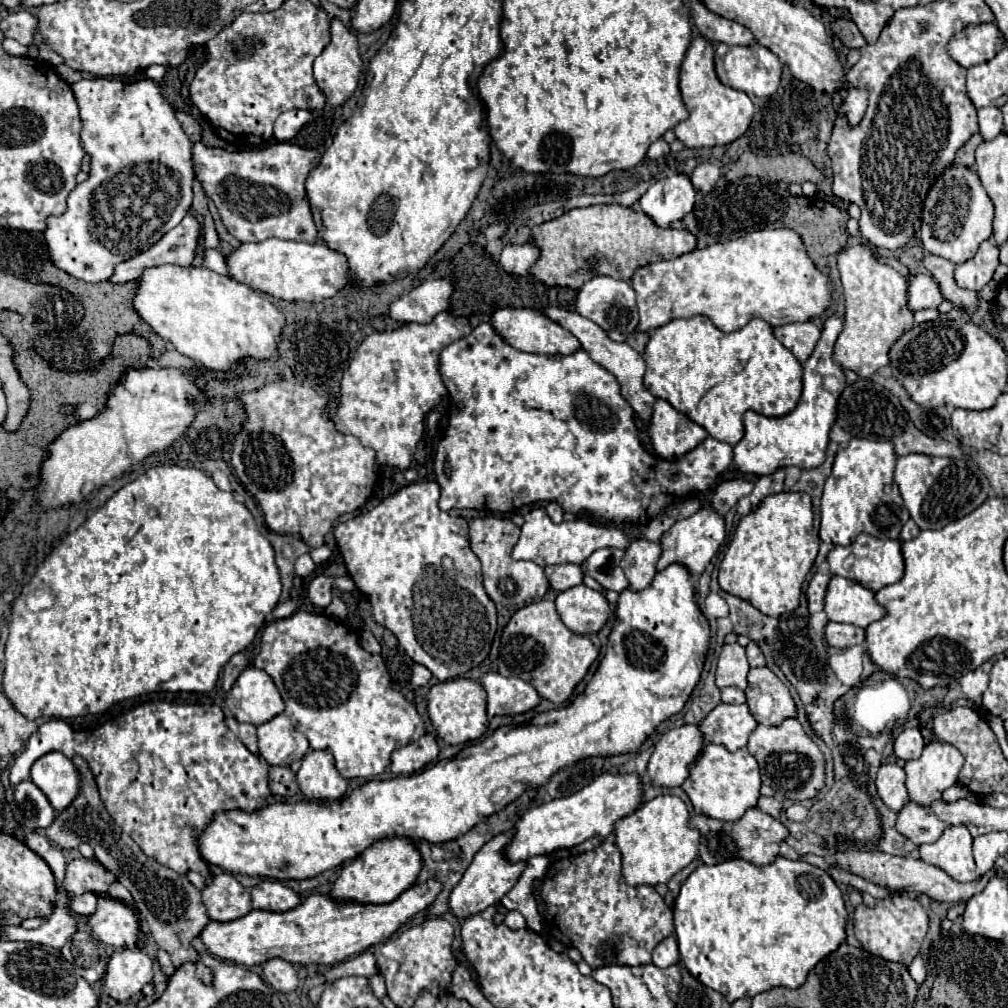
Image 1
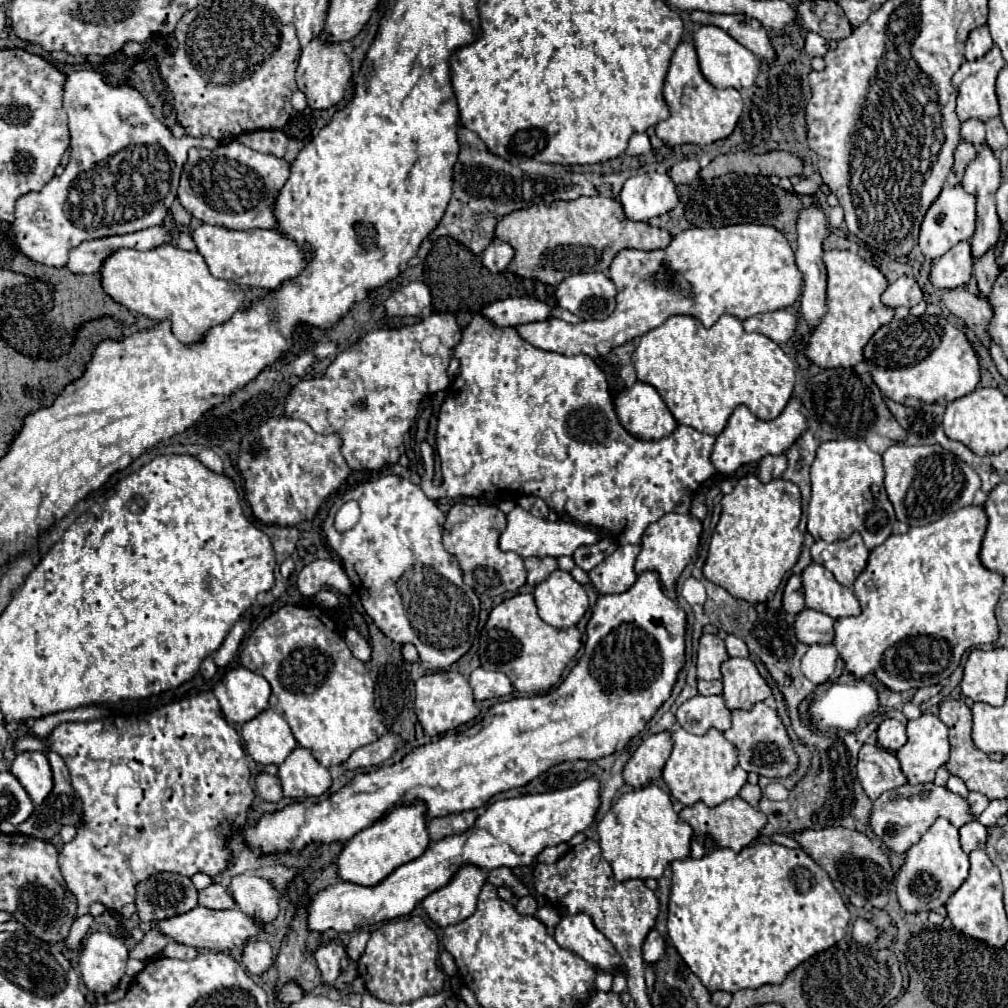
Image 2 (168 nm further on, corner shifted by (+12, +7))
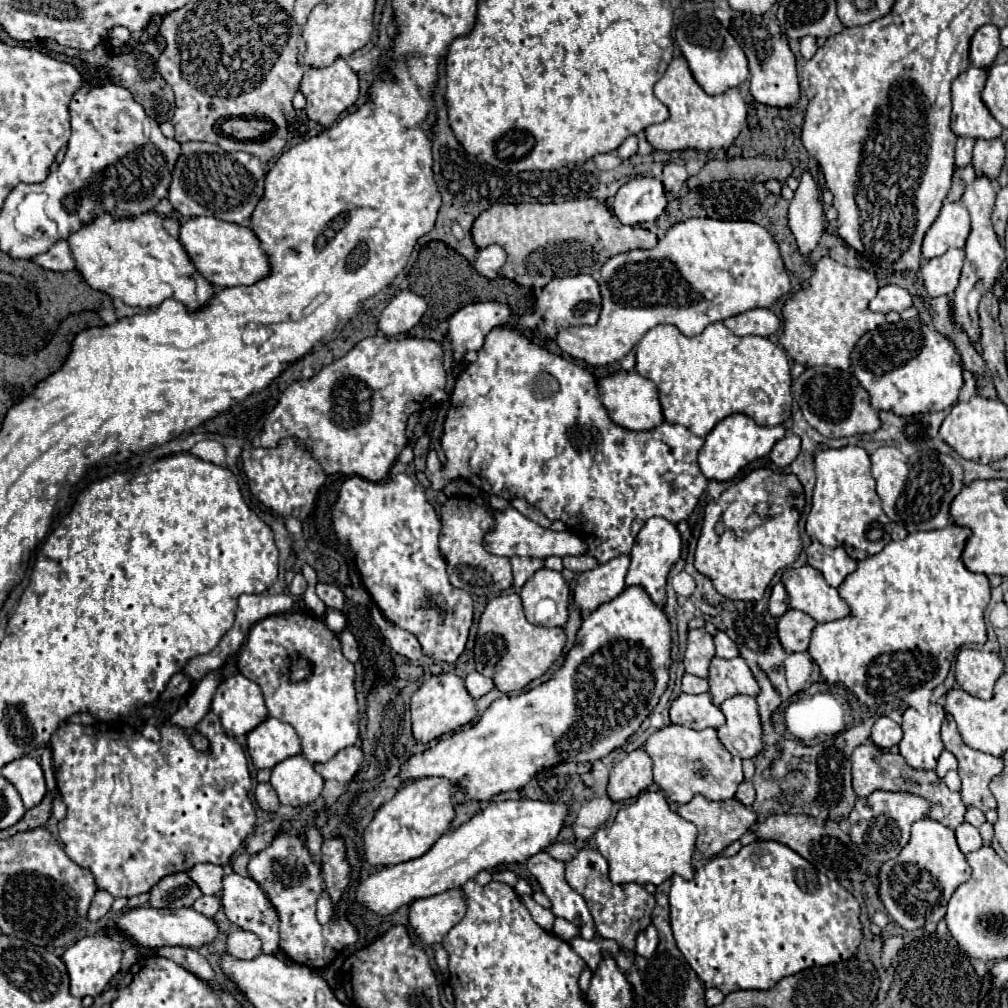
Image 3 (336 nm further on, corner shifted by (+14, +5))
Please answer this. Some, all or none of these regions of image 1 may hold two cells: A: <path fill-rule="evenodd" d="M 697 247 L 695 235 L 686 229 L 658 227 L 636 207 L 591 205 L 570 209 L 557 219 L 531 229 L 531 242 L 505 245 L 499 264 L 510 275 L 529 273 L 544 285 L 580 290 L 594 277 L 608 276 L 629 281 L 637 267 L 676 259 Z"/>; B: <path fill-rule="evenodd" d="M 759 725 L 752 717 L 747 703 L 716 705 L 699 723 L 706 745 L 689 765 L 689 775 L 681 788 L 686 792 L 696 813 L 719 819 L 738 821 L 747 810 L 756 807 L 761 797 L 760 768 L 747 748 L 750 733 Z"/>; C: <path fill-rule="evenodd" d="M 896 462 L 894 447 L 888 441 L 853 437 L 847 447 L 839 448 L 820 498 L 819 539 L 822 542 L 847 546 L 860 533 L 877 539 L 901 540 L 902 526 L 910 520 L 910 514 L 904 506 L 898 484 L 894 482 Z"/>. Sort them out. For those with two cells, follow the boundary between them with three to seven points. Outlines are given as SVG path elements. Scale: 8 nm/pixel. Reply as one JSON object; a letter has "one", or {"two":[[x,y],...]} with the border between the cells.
{"A":{"two":[[531,241],[538,249],[539,256],[529,268],[530,272]]},"B":{"two":[[707,742],[721,744],[731,751],[737,748],[746,748]]},"C":"one"}

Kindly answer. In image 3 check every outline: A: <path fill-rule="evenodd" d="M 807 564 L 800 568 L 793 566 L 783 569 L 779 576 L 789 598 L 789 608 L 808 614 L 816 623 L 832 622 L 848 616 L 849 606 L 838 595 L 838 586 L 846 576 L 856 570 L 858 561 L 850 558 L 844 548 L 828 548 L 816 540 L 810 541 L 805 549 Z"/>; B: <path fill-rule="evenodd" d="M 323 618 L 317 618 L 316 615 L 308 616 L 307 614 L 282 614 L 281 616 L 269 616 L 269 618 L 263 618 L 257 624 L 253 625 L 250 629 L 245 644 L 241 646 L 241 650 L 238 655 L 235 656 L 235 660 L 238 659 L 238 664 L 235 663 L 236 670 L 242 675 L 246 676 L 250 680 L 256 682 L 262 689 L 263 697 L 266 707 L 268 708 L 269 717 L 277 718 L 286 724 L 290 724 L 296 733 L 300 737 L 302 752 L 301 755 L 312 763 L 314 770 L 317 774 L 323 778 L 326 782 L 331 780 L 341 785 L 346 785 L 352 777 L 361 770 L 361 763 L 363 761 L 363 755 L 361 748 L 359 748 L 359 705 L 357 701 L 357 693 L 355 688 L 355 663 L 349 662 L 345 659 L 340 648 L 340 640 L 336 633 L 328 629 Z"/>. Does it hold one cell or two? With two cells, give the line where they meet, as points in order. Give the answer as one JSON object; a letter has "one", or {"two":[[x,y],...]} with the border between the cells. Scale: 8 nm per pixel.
{"A":{"two":[[807,564],[815,568],[829,585],[837,589]]},"B":{"two":[[357,744],[341,748],[327,760],[317,761],[312,764]]}}

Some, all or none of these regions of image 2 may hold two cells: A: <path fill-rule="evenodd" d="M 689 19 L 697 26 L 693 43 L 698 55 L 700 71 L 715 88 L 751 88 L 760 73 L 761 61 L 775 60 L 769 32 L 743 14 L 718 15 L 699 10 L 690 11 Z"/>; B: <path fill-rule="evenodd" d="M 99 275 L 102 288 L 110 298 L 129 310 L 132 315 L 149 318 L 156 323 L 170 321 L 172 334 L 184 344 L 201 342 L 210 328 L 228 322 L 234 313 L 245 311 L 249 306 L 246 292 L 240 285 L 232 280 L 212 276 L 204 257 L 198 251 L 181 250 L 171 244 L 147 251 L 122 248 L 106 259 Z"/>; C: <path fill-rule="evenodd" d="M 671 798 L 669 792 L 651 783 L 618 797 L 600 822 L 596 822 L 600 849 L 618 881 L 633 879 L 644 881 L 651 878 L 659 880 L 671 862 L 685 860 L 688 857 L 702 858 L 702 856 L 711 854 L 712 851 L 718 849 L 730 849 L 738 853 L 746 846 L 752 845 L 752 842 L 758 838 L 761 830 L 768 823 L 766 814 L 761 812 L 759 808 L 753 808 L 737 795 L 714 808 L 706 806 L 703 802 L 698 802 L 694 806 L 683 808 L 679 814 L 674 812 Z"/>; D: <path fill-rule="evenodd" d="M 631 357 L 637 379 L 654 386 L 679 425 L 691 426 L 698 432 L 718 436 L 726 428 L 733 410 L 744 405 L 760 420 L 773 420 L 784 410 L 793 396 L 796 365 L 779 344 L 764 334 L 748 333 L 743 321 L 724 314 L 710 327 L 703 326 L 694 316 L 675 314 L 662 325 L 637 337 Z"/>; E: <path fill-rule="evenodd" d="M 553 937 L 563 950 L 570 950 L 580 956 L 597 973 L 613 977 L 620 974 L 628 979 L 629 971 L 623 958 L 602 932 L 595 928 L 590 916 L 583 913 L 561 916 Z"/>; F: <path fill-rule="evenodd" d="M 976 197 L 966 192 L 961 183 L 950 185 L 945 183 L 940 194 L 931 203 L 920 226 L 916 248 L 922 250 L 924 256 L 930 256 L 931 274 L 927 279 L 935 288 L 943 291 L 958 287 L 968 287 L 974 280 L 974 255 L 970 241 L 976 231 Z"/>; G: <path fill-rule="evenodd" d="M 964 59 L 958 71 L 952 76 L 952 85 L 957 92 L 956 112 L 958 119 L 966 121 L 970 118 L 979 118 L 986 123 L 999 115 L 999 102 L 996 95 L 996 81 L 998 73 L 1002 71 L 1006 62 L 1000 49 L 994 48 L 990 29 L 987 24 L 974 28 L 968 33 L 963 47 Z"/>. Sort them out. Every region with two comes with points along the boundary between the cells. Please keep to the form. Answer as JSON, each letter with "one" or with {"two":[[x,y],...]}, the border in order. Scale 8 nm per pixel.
{"A":{"two":[[697,26],[699,24],[710,24],[720,27],[761,60]]},"B":"one","C":{"two":[[679,814],[678,817],[685,821],[692,831],[689,856]]},"D":"one","E":"one","F":{"two":[[968,241],[958,241],[933,260]]},"G":{"two":[[993,48],[990,48],[976,59],[965,61]]}}

